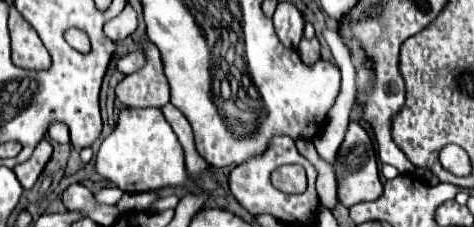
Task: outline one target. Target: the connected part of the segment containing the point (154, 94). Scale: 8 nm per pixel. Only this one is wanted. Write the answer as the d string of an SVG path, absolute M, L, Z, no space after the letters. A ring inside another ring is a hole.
M146 40L140 44L146 56L146 64L138 72L124 76L124 80L116 86L116 98L128 108L162 108L170 102L170 92L166 78L162 76L162 60L158 56L158 48Z

